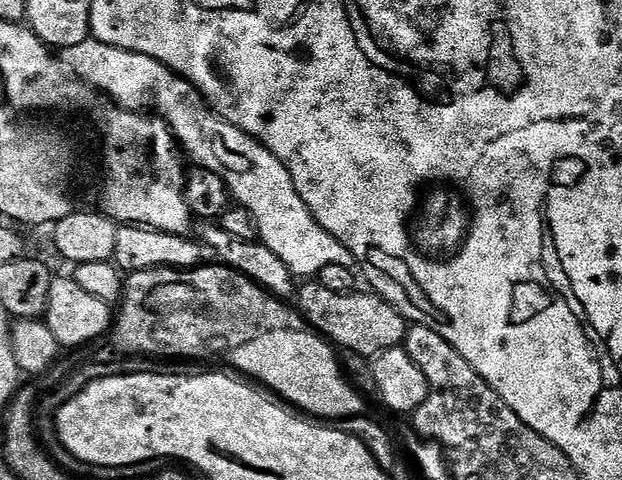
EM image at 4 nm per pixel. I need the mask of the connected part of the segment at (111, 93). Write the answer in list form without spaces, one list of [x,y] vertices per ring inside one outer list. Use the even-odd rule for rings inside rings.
[[[95,38],[83,40],[78,46],[67,49],[66,63],[79,79],[87,81],[93,88],[107,96],[109,101],[132,112],[145,112],[159,116],[172,129],[173,137],[178,141],[179,147],[189,157],[192,155],[199,167],[223,178],[233,201],[254,218],[259,239],[267,248],[274,250],[274,254],[278,254],[282,262],[286,262],[293,276],[316,278],[322,270],[326,270],[326,266],[346,266],[350,269],[357,267],[358,262],[351,250],[338,238],[329,234],[314,218],[306,202],[302,202],[284,163],[267,146],[259,144],[254,137],[247,136],[245,132],[238,130],[230,122],[222,119],[218,113],[213,112],[208,106],[208,101],[200,95],[190,81],[171,72],[165,64],[154,58],[104,44]]]

